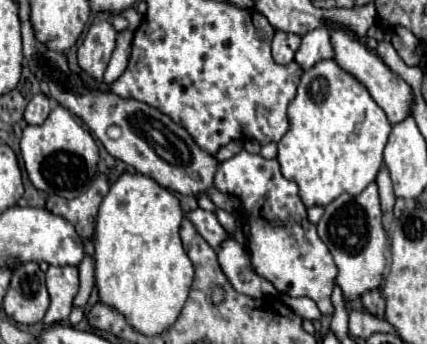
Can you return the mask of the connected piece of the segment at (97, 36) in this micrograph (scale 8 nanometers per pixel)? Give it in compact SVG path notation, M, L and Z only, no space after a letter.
M103 20L87 30L79 46L77 62L93 80L103 80L103 72L107 68L111 52L115 50L115 36L117 32L113 30L113 26Z

